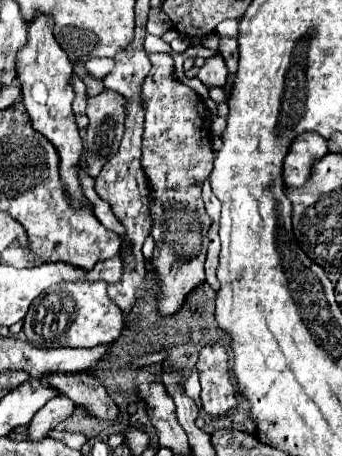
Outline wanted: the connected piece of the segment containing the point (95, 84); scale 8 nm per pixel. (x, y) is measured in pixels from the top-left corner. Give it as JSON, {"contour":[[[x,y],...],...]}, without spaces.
{"contour":[[[83,75],[83,83],[87,85],[87,97],[95,97],[99,95],[105,87],[103,87],[103,81],[101,79],[95,79],[91,75]]]}

